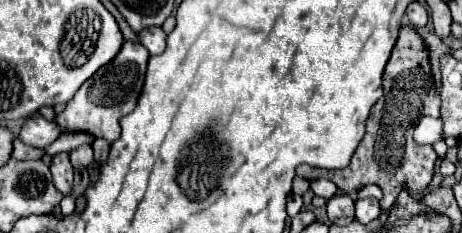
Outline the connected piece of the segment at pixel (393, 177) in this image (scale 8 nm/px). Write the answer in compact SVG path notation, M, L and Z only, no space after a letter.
M409 24L401 26L399 40L385 66L383 90L385 96L373 106L367 118L365 136L359 142L349 166L339 170L323 170L303 164L297 168L297 174L305 176L307 180L329 178L331 182L335 182L335 186L341 192L347 194L361 190L365 184L377 184L383 190L383 200L381 200L383 208L389 208L397 200L403 186L407 186L411 194L419 194L433 178L437 152L429 144L417 144L413 140L413 130L423 116L433 116L433 118L439 116L441 100L431 74L429 46Z

